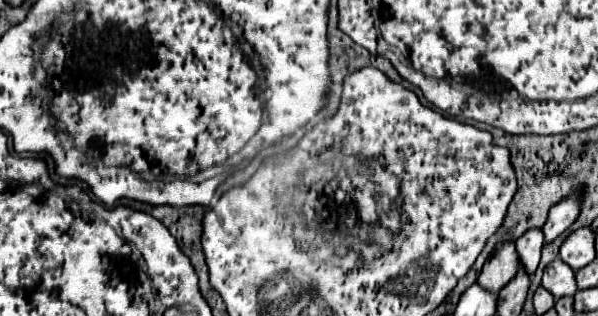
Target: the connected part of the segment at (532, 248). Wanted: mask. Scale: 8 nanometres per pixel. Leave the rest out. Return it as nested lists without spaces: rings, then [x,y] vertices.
[[[533,228],[529,232],[525,232],[517,242],[515,242],[517,254],[521,258],[521,266],[525,270],[529,270],[529,276],[535,272],[539,258],[541,258],[541,250],[543,250],[543,238],[541,238],[541,230]]]

